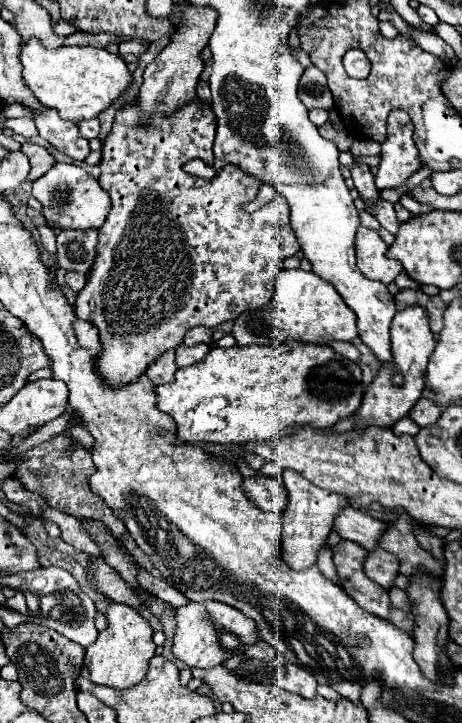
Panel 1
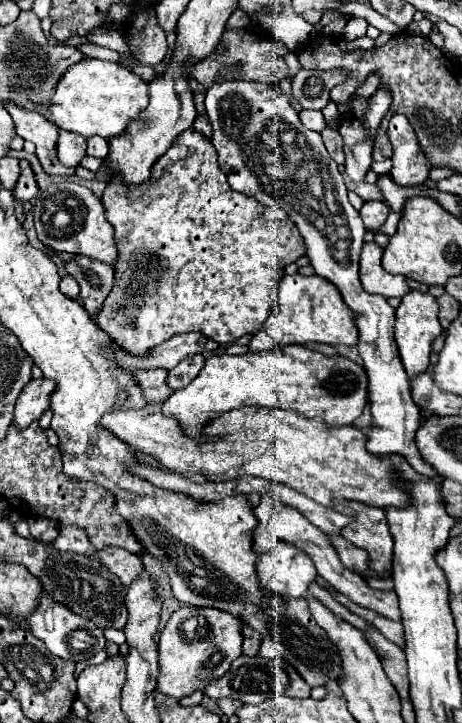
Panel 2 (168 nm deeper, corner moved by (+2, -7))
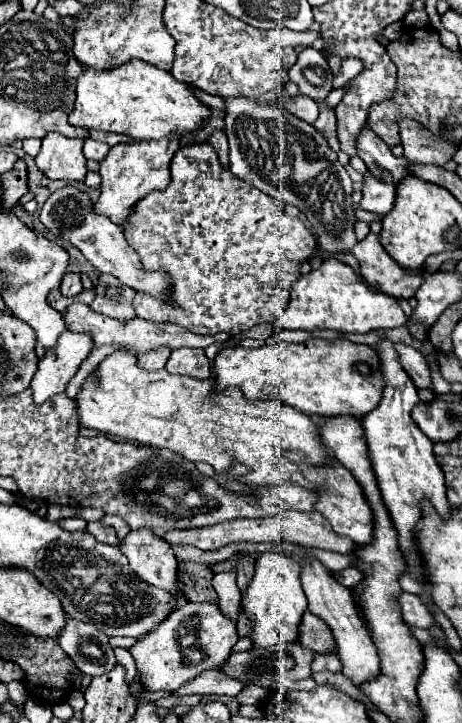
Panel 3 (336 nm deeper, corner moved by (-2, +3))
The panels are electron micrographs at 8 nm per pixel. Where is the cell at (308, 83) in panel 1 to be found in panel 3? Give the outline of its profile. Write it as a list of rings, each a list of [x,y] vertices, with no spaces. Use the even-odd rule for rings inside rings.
[[[312,46],[298,54],[296,64],[290,68],[290,80],[298,84],[300,92],[312,100],[324,100],[332,90],[332,72],[324,54]]]

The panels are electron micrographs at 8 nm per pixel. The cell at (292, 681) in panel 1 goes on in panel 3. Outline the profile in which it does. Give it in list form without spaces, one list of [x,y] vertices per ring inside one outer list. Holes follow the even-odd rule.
[[[290,642],[290,644],[294,644],[294,646],[290,646],[290,652],[296,658],[296,666],[286,672],[286,678],[288,680],[304,680],[302,674],[306,674],[306,678],[312,676],[310,662],[314,660],[314,652],[310,652],[304,646],[300,646],[300,642]]]

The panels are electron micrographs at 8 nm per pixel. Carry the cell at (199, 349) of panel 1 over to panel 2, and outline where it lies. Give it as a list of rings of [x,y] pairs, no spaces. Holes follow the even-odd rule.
[[[194,354],[194,356],[188,356],[184,358],[176,368],[172,368],[168,372],[168,386],[172,390],[180,390],[180,388],[186,388],[196,376],[198,372],[204,368],[204,356],[202,354]]]

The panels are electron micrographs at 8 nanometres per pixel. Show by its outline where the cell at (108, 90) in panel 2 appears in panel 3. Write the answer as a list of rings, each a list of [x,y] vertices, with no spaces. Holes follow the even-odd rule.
[[[132,58],[114,70],[86,68],[76,82],[74,110],[68,114],[72,126],[126,134],[130,138],[164,138],[170,132],[178,136],[198,130],[210,110],[192,94],[188,84],[174,80],[166,70]]]

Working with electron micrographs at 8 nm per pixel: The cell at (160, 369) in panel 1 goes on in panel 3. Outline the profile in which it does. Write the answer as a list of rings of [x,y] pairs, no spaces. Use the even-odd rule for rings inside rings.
[[[160,348],[160,350],[154,350],[154,352],[146,352],[146,354],[138,356],[138,366],[142,366],[148,372],[162,370],[164,364],[168,362],[168,356],[170,356],[170,350],[168,348]]]

